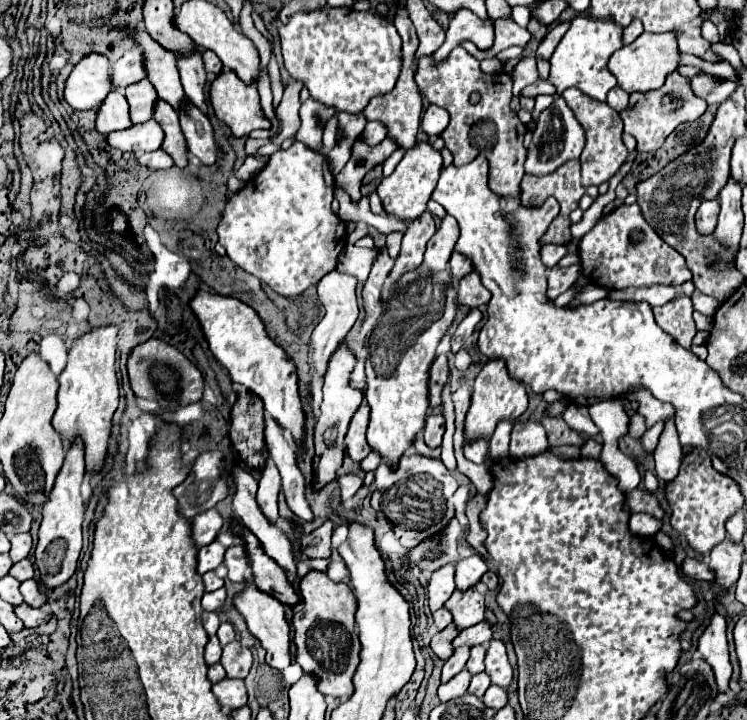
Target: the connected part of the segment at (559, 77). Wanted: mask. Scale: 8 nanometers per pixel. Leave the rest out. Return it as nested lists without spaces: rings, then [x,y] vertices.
[[[582,15],[572,19],[568,33],[558,43],[558,47],[550,59],[552,67],[550,67],[548,81],[556,87],[556,93],[560,95],[568,87],[578,87],[582,93],[586,93],[598,101],[606,101],[606,93],[612,87],[616,87],[616,79],[608,71],[606,63],[616,49],[624,47],[622,31],[624,31],[624,27],[616,25],[614,21],[582,17]]]

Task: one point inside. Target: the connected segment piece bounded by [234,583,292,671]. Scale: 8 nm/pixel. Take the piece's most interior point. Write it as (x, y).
(265, 617)

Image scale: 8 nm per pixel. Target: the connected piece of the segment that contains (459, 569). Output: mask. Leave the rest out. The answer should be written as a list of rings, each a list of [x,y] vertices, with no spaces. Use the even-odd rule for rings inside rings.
[[[474,553],[472,557],[468,559],[462,559],[456,563],[456,589],[470,589],[474,587],[482,575],[488,571],[488,565],[486,561]]]

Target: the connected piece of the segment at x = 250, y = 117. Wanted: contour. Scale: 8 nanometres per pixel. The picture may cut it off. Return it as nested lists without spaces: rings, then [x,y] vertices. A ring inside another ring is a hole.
[[[234,71],[220,73],[210,87],[210,103],[220,121],[232,129],[236,137],[250,135],[254,129],[270,129],[256,85],[246,85]]]

